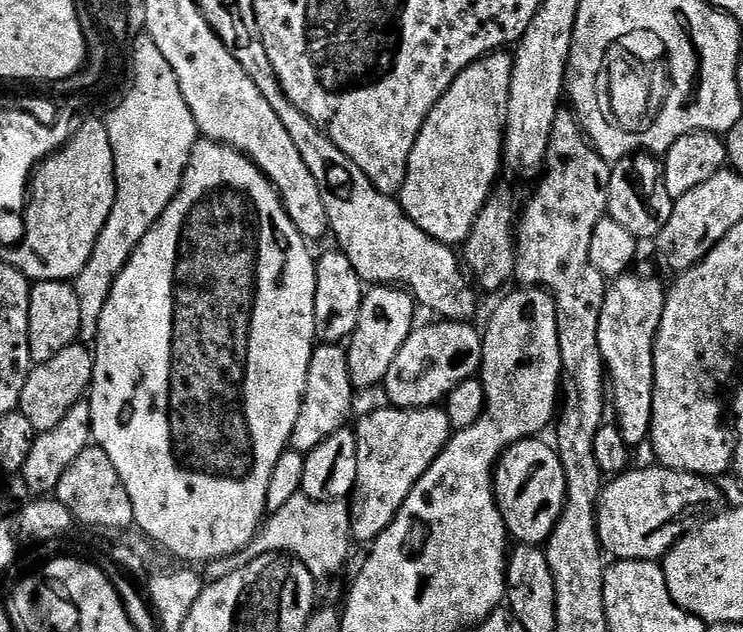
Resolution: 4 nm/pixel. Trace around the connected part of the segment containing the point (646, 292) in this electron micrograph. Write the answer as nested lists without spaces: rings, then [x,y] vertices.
[[[625,274],[611,281],[604,296],[598,336],[604,355],[604,367],[610,381],[610,400],[616,403],[614,423],[620,428],[625,442],[636,446],[652,434],[652,411],[656,397],[656,367],[654,356],[656,335],[664,314],[666,284],[656,276]]]

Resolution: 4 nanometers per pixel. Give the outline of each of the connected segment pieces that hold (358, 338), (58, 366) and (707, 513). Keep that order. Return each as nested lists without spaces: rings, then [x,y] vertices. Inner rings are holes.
[[[373,285],[364,295],[361,317],[352,337],[349,337],[346,351],[353,387],[370,388],[381,385],[394,362],[402,343],[416,326],[414,318],[418,304],[412,294],[395,285]]]
[[[84,342],[66,346],[66,350],[54,354],[54,358],[37,363],[26,378],[18,411],[30,418],[37,433],[54,430],[54,426],[58,426],[58,422],[62,422],[62,418],[70,414],[72,407],[85,399],[86,393],[92,387],[92,371],[95,365],[93,349]]]
[[[653,464],[626,470],[605,485],[597,509],[597,528],[603,546],[619,559],[659,561],[684,536],[725,511],[724,492],[715,479]]]

